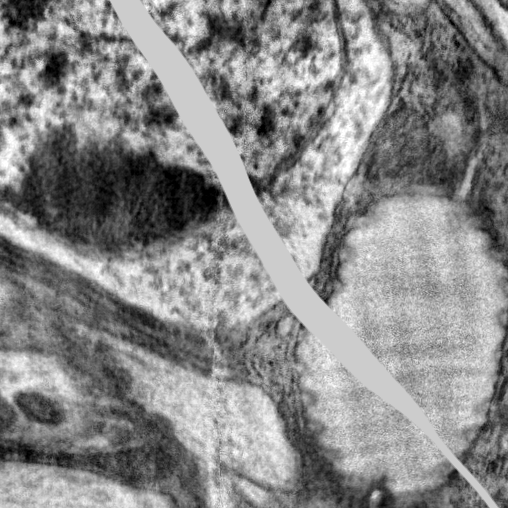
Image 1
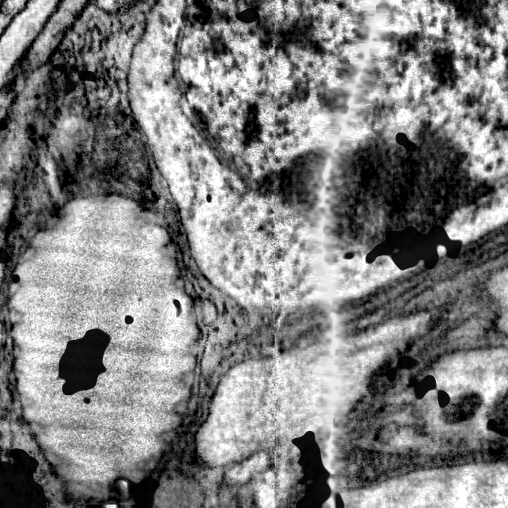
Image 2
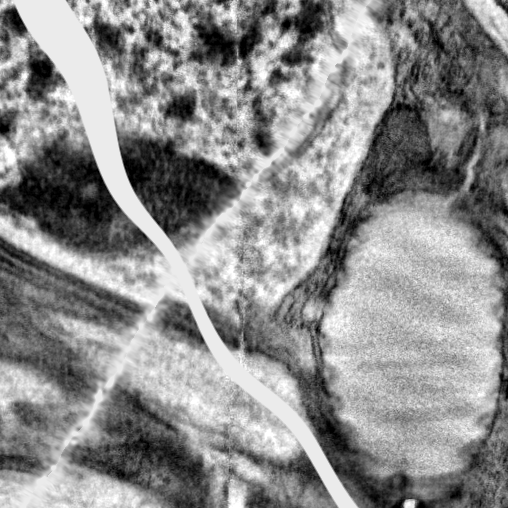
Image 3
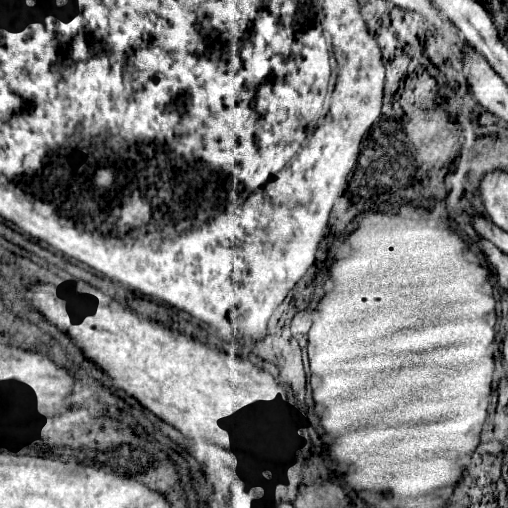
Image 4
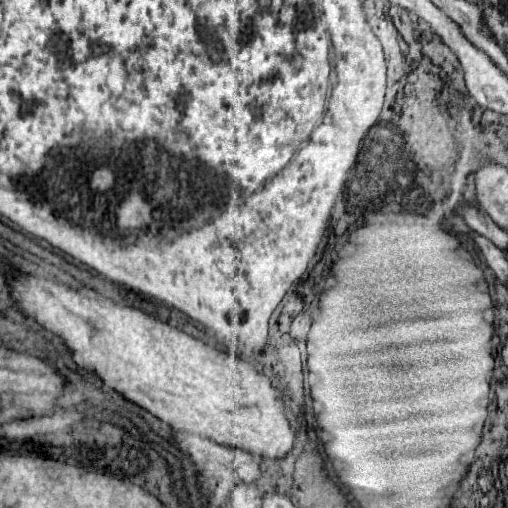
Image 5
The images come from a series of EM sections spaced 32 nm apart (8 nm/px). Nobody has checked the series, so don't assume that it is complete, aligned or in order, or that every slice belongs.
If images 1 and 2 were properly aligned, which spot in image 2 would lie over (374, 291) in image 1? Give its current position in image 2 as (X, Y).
(143, 292)

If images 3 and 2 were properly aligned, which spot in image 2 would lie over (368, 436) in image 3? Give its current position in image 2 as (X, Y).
(150, 441)

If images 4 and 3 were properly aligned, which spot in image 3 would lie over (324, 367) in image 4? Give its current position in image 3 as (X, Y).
(334, 357)

